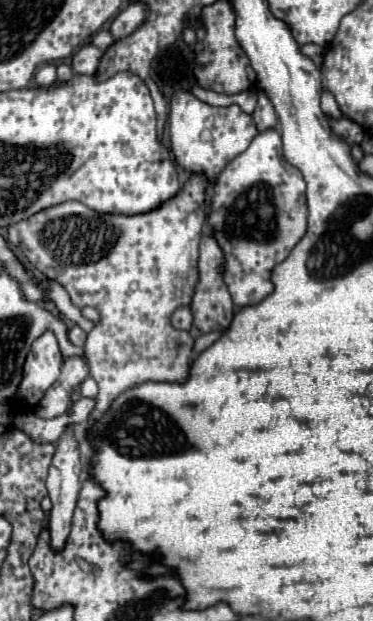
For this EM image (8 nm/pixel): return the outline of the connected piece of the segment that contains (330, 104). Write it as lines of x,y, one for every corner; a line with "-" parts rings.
323,91
323,95
321,95
321,107
323,107
323,113
329,115
329,117
343,117
339,107
337,107
335,97
329,91

